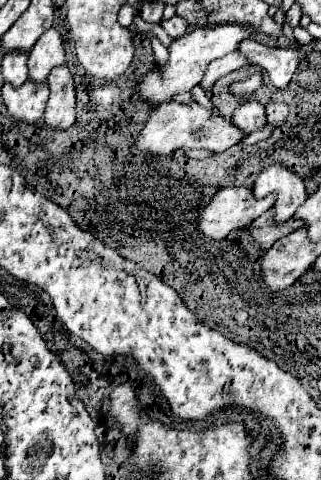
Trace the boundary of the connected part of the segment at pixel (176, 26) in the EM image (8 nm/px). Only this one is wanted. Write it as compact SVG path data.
M171 17L171 19L167 19L167 21L161 21L161 27L167 31L167 35L171 37L171 39L177 39L177 37L181 37L185 31L187 31L187 21L185 19L181 19L181 17Z

